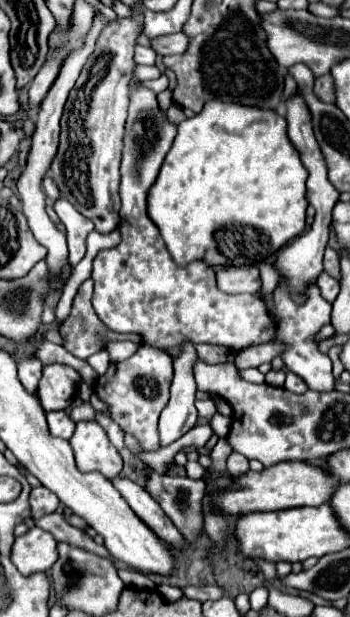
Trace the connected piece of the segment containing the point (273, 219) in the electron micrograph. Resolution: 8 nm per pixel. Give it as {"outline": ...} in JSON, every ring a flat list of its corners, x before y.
{"outline":[[211,99,207,101,207,105,203,107,201,113,197,113,191,119,185,119,177,125,177,137,173,141,171,151,167,153,159,177,155,181,155,185,149,191,149,215,153,219,153,223,159,227,159,233,171,253,171,257,175,259,175,263,179,265,187,265,191,261,205,261,213,267,243,267,243,265,259,265,263,261,273,261,277,251,293,237,297,237,303,229,305,229,305,209,307,209,307,181,309,173,301,161,301,155,297,149,293,149,291,139,287,137,287,121,277,115,273,109,255,109,255,107,247,107,247,105,235,105,235,103,223,103,219,99]]}

